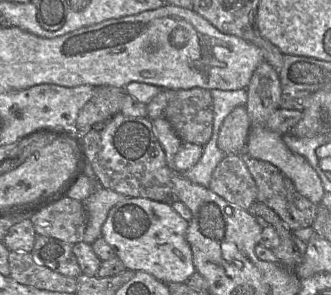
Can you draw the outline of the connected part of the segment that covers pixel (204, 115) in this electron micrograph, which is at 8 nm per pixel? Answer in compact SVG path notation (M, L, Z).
M203 88L166 90L167 108L165 118L169 121L183 143L205 146L213 134L214 104L211 92Z

